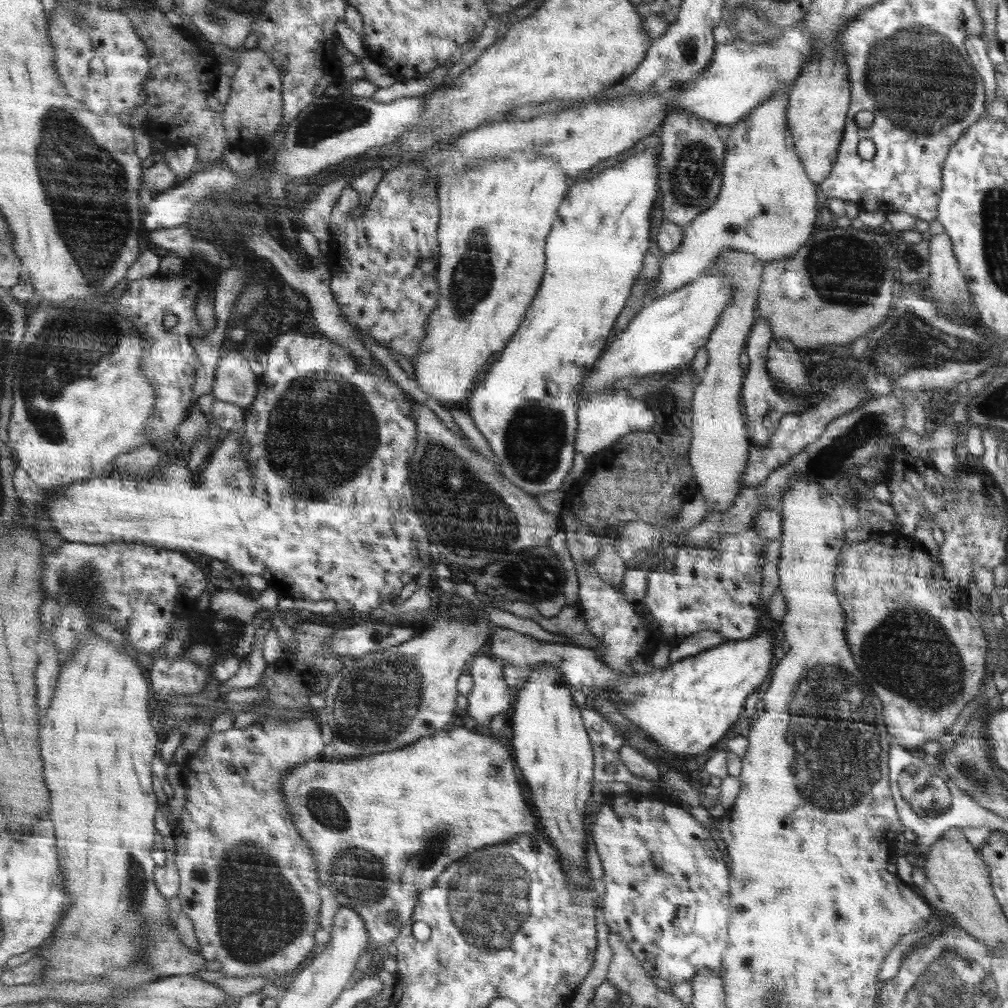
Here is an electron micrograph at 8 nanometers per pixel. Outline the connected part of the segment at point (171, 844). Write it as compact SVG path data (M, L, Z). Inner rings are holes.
M173 836L165 838L165 846L167 846L167 864L163 868L157 866L153 880L159 886L159 892L163 892L163 896L167 900L171 900L173 896L179 896L179 892L181 892L181 876L179 876L179 870L177 870L179 846L177 846Z

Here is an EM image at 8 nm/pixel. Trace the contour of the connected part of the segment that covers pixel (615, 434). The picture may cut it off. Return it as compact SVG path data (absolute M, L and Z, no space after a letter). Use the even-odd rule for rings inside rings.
M625 392L591 396L585 404L579 404L579 424L575 432L575 448L583 458L591 458L609 450L619 438L629 432L647 432L655 424L655 416L645 408L643 402L629 398Z

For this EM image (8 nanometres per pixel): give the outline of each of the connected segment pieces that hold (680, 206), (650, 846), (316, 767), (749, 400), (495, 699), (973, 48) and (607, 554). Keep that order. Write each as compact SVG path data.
M675 104L667 120L659 128L657 136L661 138L661 178L663 178L663 192L661 192L661 208L667 222L687 226L699 214L707 212L717 200L717 190L721 190L721 166L727 162L725 148L719 138L715 136L713 122L707 118L695 116L691 110L681 108Z
M627 792L627 794L619 794L619 796L611 794L601 802L601 808L595 814L595 820L591 822L591 842L595 846L595 852L597 852L597 856L601 860L601 868L603 868L605 894L601 898L601 908L603 908L605 924L609 928L609 934L619 936L627 944L627 948L633 952L635 960L643 966L641 970L645 970L651 978L661 978L667 984L689 982L689 980L693 980L693 976L699 970L711 970L713 974L719 974L721 960L723 960L723 954L727 950L725 948L725 938L729 938L729 934L725 934L725 928L729 928L729 920L731 920L731 914L727 912L727 898L731 898L727 894L731 894L731 888L727 888L727 866L721 858L723 854L719 852L717 844L711 840L707 824L697 822L689 812L677 808L675 804L671 804L667 800L665 802L651 800L649 796L641 796L637 792L635 794Z
M461 726L455 730L437 732L435 736L427 738L427 740L419 740L417 744L411 744L411 746L397 750L397 752L387 752L387 754L361 758L361 760L339 760L339 758L335 758L333 762L325 762L325 760L307 762L299 768L293 768L293 772L287 776L285 794L289 800L289 808L291 808L293 816L297 818L297 826L299 826L303 840L311 842L311 848L315 850L315 858L319 864L319 880L327 886L329 892L335 894L339 906L347 906L347 908L355 910L367 922L367 928L371 932L371 940L379 948L389 946L391 942L395 942L403 934L403 928L409 928L409 922L415 916L419 896L423 892L435 888L435 884L439 884L439 878L443 876L443 872L447 872L447 868L451 868L459 860L467 858L471 852L483 850L485 846L487 848L489 846L501 846L501 844L509 844L509 842L517 840L523 834L535 836L541 832L537 828L537 824L541 824L541 820L537 818L537 814L533 810L529 792L525 792L525 786L519 780L511 748L503 746L503 742L499 742L499 736L485 736L481 732L473 732L473 730L461 728Z
M759 320L759 324L755 324L755 330L751 332L749 340L747 340L747 348L745 354L749 356L749 368L747 368L747 380L743 380L743 412L747 416L747 436L751 440L751 448L753 450L763 450L769 446L769 440L775 432L775 428L779 426L779 420L785 414L801 414L807 406L795 398L791 402L781 400L781 396L775 394L775 390L769 384L769 374L767 374L767 350L769 350L769 342L771 342L773 334L769 330L769 324L765 324L763 320Z
M491 654L475 658L471 674L475 678L475 690L467 696L469 710L467 716L477 720L477 724L489 724L497 714L509 712L513 708L513 690L505 680L505 660Z
M981 38L965 40L965 48L971 58L973 70L977 72L977 76L985 86L985 104L991 104L995 100L995 90L997 90L997 80L995 80L997 70L995 70L995 64L991 64L991 60L985 54L985 44L987 42L983 42Z
M609 544L601 546L601 552L595 556L595 560L591 562L591 566L595 568L595 572L599 574L599 578L601 578L605 584L613 586L613 588L621 594L621 598L625 598L623 592L621 592L621 584L623 584L623 574L625 574L625 570L627 570L627 566L625 566L625 562L617 556L617 552L615 552L613 546L609 546Z

